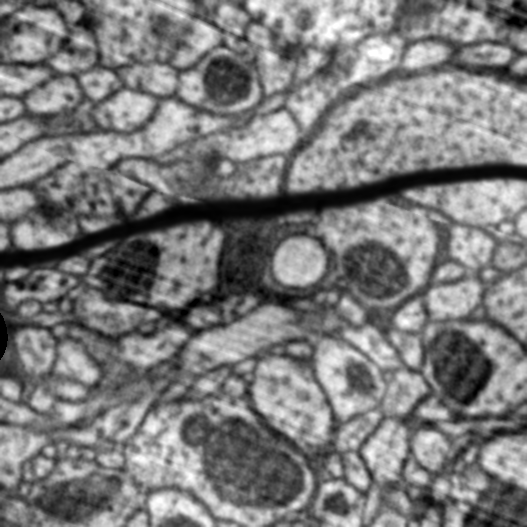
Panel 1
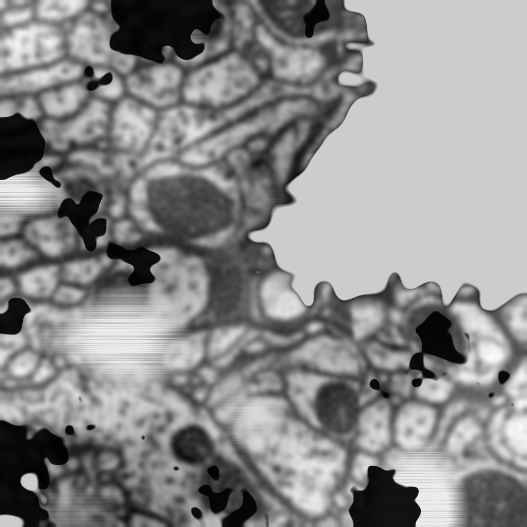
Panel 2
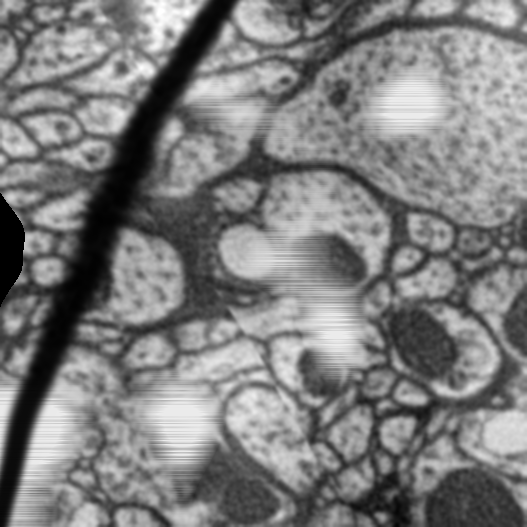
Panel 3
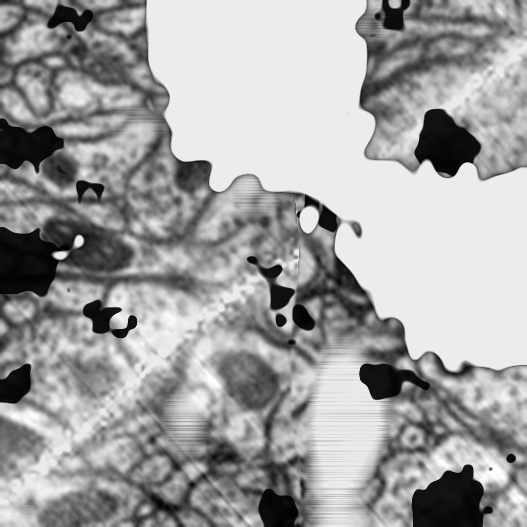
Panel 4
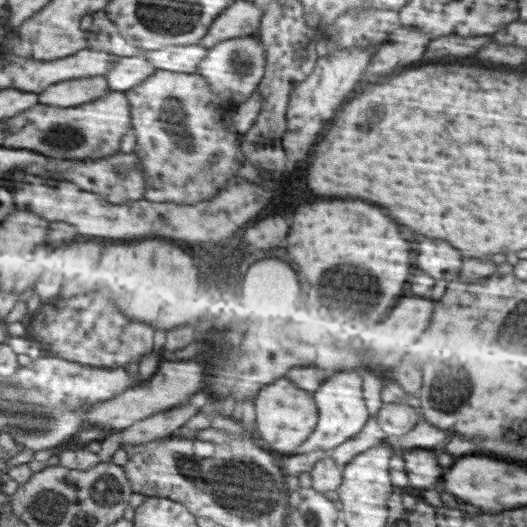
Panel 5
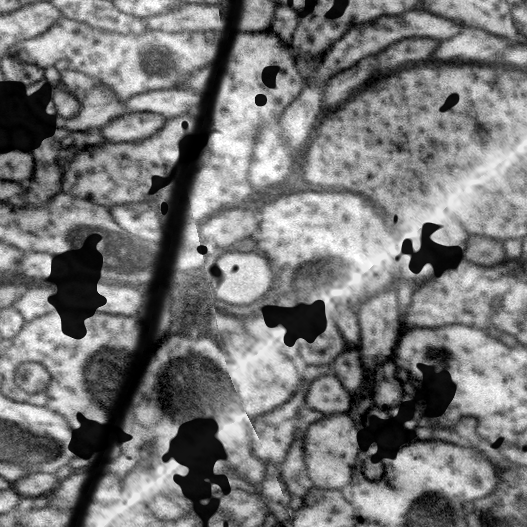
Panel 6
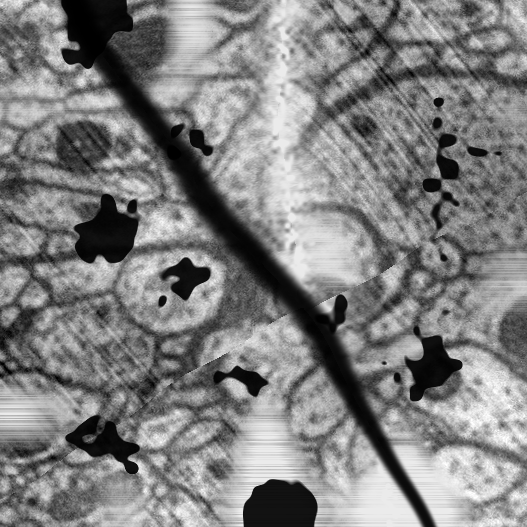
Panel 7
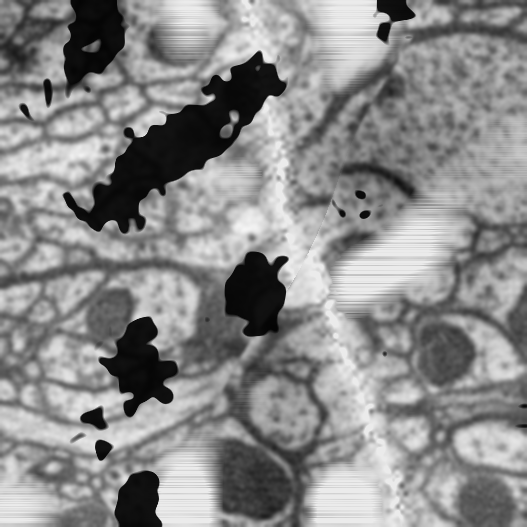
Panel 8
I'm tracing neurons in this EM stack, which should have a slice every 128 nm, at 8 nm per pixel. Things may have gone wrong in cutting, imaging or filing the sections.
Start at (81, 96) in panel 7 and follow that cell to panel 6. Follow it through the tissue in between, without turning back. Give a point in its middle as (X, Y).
(129, 128)

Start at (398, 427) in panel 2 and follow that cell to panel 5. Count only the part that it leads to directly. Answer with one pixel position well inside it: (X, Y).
(421, 467)

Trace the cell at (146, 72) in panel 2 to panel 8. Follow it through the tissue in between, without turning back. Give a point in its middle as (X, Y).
(184, 92)

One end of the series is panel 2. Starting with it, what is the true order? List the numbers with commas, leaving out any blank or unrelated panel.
2, 3, 1, 8, 5, 7, 4, 6

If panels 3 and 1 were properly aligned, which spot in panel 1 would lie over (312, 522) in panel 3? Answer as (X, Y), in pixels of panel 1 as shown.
(333, 501)

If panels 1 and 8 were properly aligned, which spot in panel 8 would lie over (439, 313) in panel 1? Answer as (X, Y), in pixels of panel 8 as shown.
(424, 294)

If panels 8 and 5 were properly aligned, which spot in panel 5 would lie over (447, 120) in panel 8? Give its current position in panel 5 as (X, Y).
(432, 147)

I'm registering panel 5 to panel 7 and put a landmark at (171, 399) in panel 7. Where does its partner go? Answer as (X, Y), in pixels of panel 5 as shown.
(147, 408)

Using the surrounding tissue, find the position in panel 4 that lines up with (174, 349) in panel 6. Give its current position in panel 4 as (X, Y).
(217, 338)

